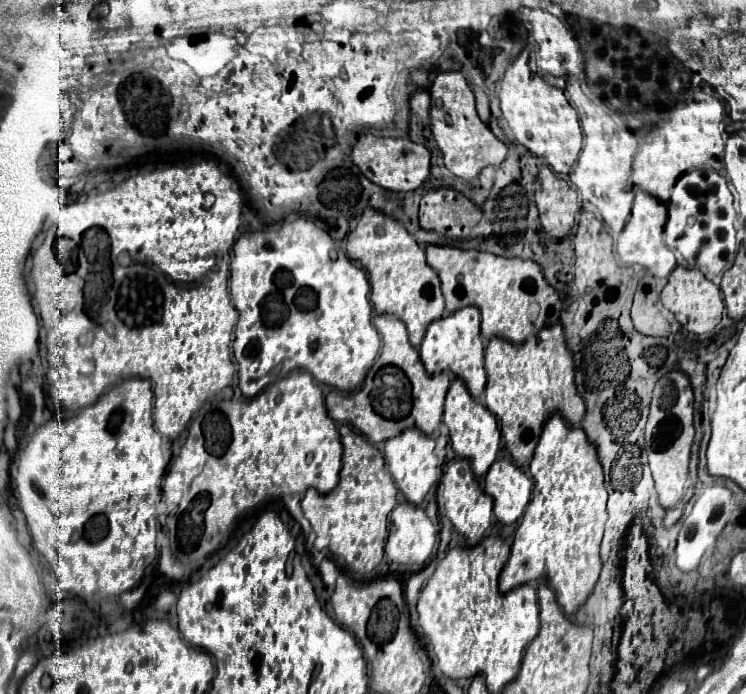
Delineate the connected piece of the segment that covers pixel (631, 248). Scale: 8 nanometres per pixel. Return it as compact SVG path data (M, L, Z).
M643 191L635 195L631 219L625 225L625 229L619 233L617 243L615 243L615 251L617 251L621 265L627 265L627 267L641 265L653 277L659 277L659 279L667 279L669 273L675 269L677 265L675 251L667 249L667 243L665 243L665 223L667 223L665 205L667 201L655 201L653 197L647 197Z

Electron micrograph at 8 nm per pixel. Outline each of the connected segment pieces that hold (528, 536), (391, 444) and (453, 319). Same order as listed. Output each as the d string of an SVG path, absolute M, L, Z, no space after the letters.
M559 415L547 421L529 469L535 483L533 495L515 531L511 557L499 585L503 593L509 593L531 581L547 581L555 589L565 615L575 615L591 595L601 573L599 545L607 521L603 469L583 429L569 429Z
M407 429L407 433L401 433L399 437L385 441L385 463L395 479L397 489L411 505L421 505L425 501L425 495L431 491L431 487L435 487L441 481L443 475L441 461L435 455L435 439L423 437L419 429Z
M465 307L449 317L443 317L439 321L433 321L433 325L429 325L425 339L421 343L421 361L425 365L425 371L429 375L437 375L437 373L445 373L451 371L455 373L455 377L463 379L471 397L479 397L485 389L487 383L487 375L485 375L485 347L481 341L481 313L477 307Z

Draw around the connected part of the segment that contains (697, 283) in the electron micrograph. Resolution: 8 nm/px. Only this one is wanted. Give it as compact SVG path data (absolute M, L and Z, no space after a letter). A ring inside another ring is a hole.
M677 267L667 285L661 291L661 303L667 311L671 311L677 319L677 323L681 327L685 327L689 333L703 337L715 331L715 327L719 325L719 321L723 319L723 311L725 311L725 303L721 299L721 291L717 285L713 285L711 281L707 281L703 277L701 271L693 271L693 269L685 269L685 267Z

